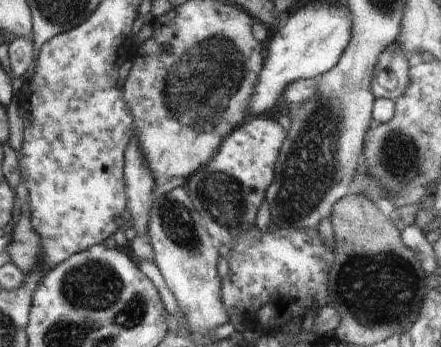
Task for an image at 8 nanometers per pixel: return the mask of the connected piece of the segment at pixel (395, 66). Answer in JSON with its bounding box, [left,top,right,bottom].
[370,41,413,102]

